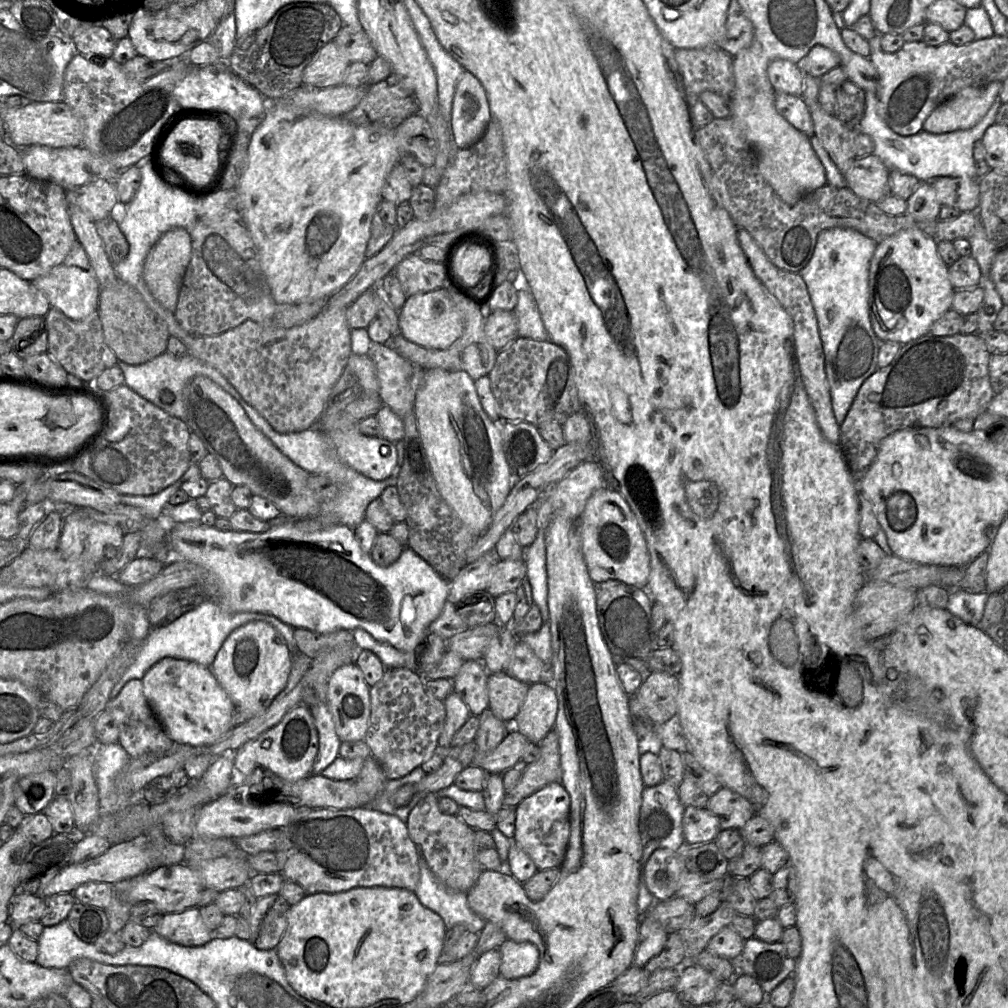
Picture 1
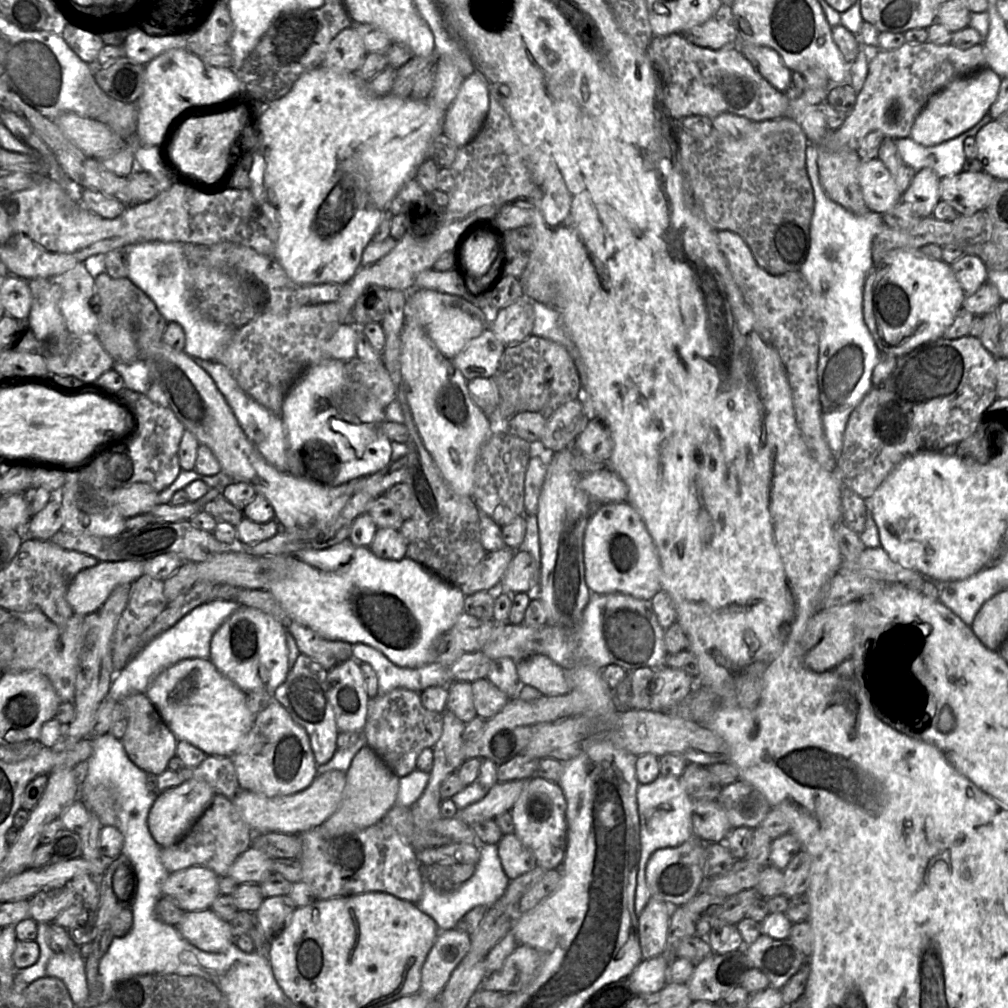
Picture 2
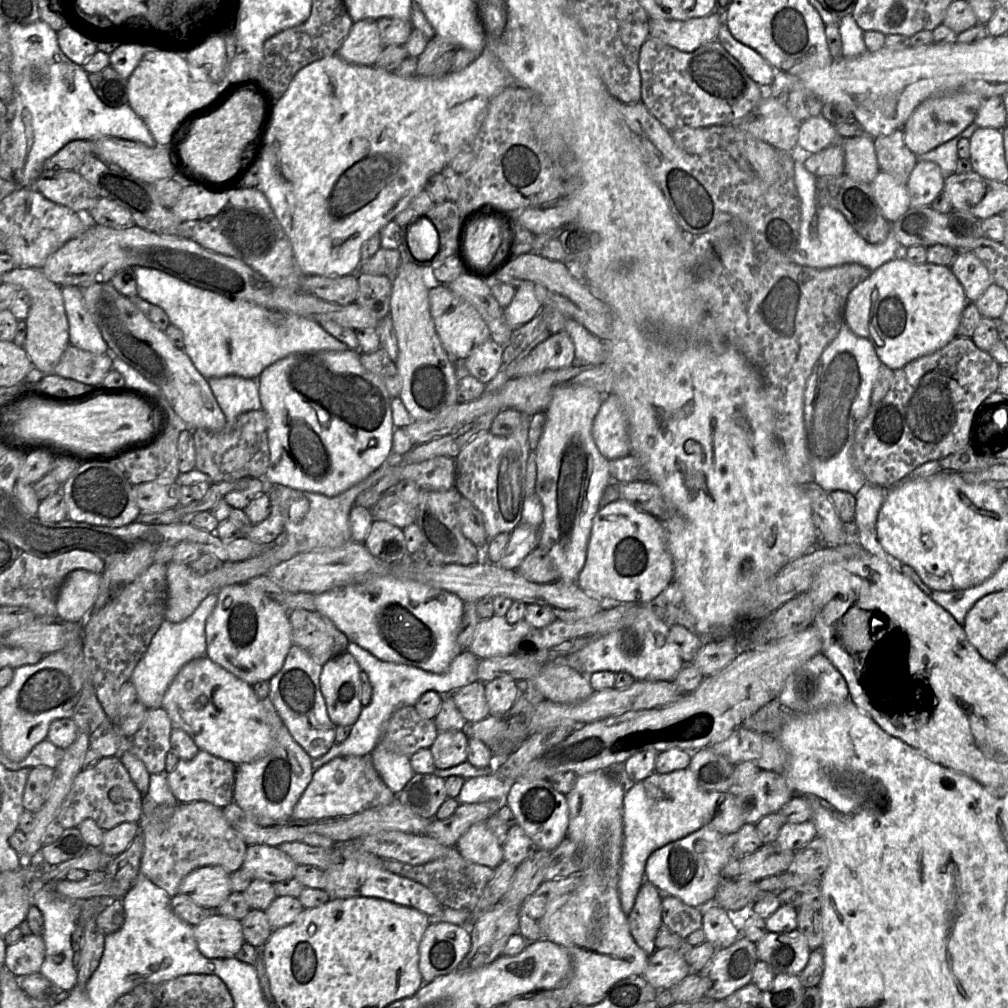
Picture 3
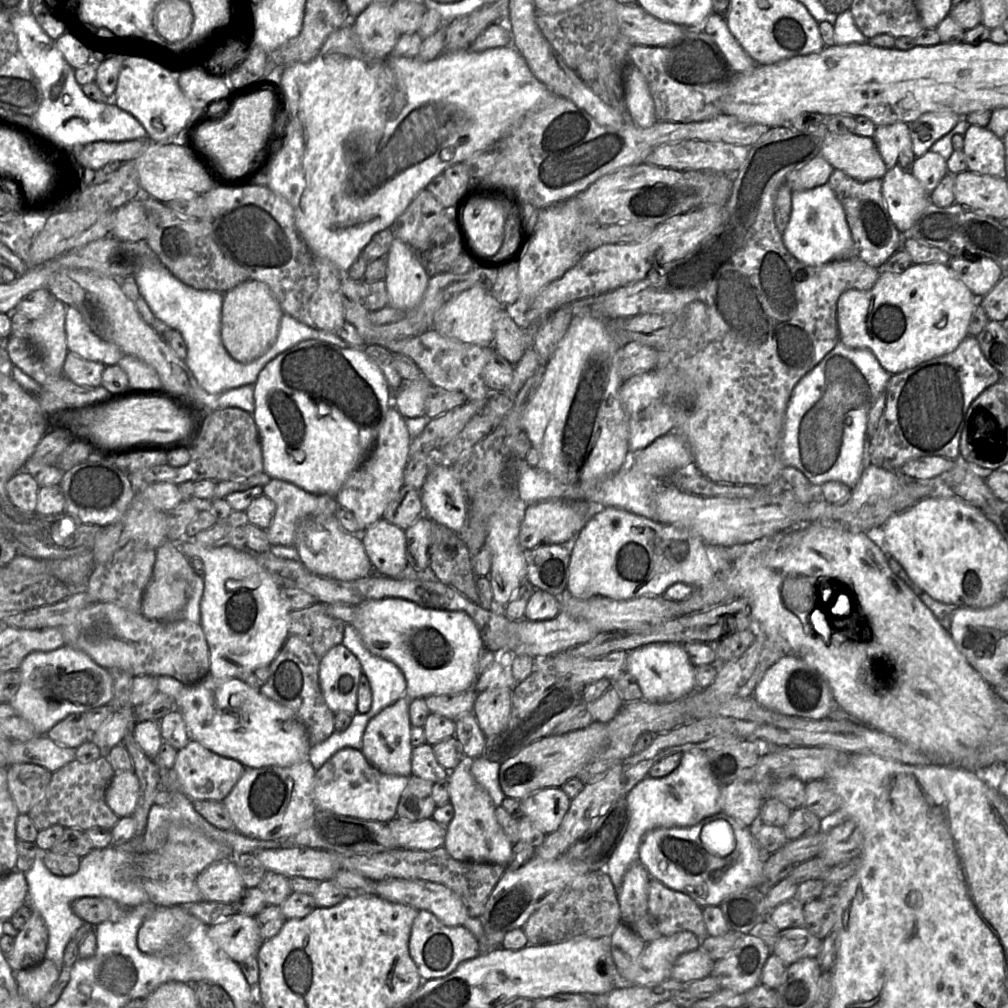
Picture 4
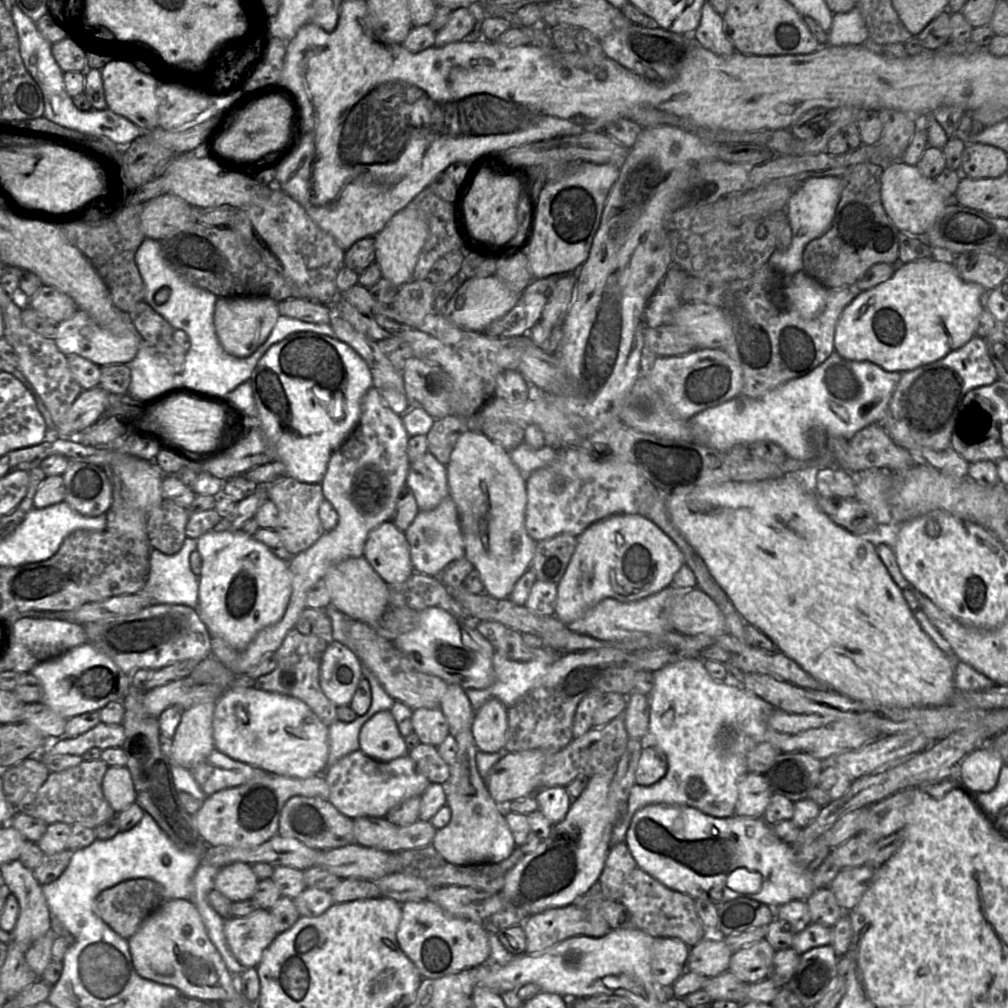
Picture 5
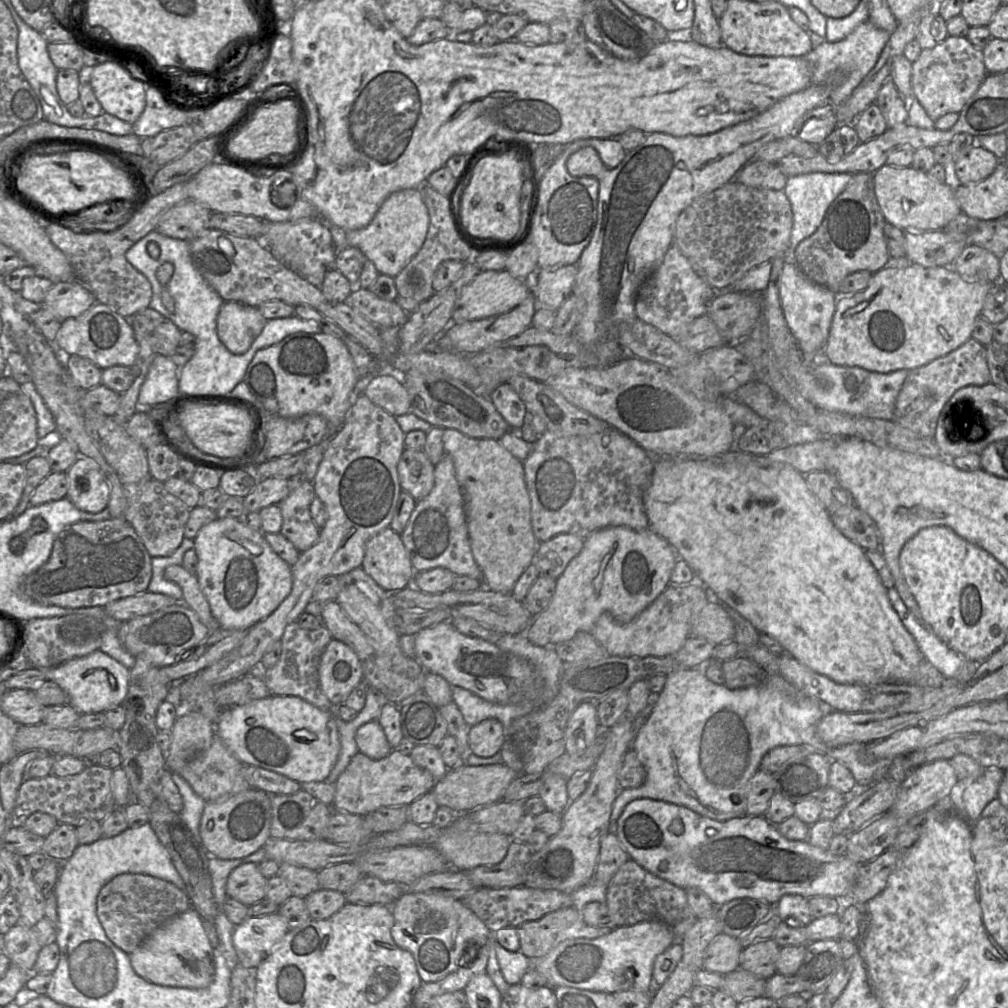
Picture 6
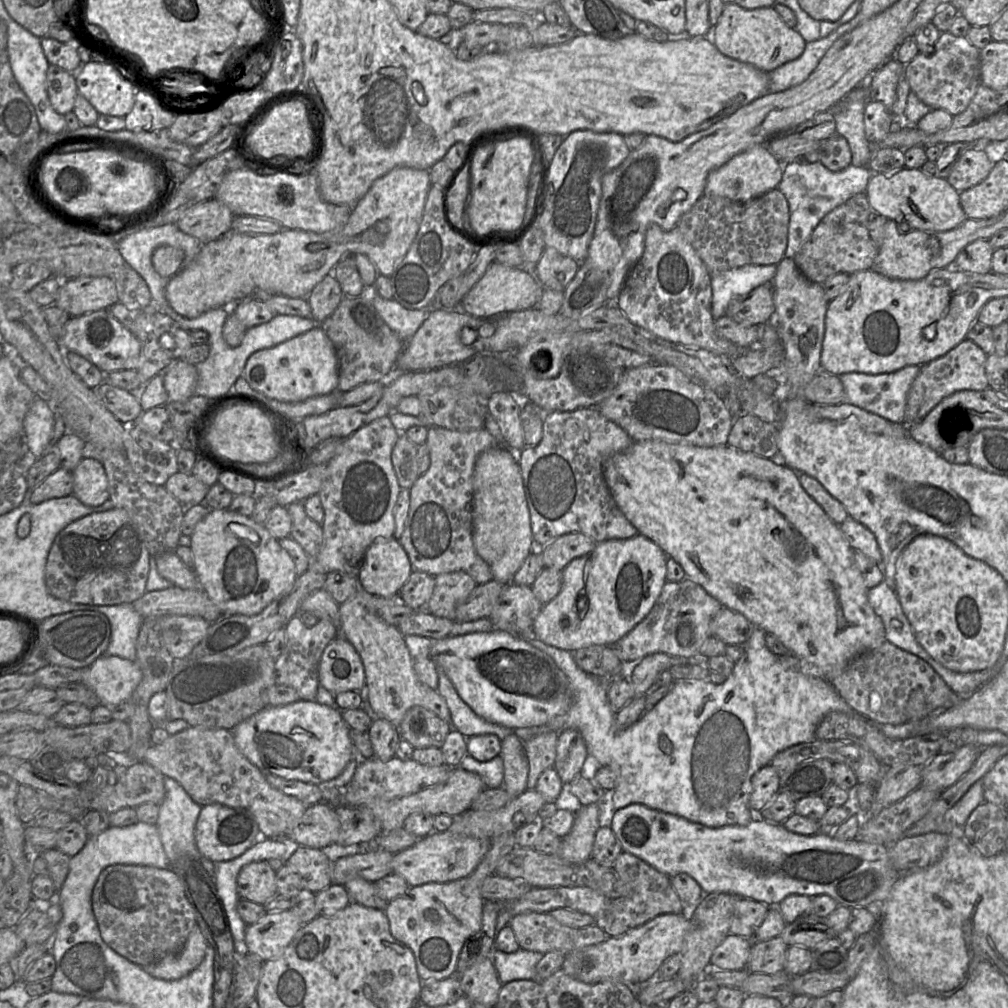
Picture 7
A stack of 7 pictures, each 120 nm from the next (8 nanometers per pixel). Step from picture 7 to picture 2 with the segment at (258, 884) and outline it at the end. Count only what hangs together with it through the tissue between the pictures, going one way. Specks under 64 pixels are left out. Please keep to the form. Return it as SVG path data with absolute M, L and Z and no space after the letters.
M191 866L169 873L162 886L163 896L172 898L185 912L210 909L220 895L218 876L203 866Z

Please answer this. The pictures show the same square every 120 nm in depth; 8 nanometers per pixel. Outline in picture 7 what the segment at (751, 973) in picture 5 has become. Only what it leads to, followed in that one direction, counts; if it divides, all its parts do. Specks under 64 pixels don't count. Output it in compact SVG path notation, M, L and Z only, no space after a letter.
M780 937L753 943L747 963L751 973L775 974L784 971L788 945Z

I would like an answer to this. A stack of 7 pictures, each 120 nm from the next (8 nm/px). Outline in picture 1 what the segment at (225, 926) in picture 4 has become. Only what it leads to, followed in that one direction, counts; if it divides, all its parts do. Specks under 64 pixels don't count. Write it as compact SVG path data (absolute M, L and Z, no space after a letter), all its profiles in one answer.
M198 907L164 914L151 931L172 943L189 947L205 945L215 937L214 931L205 925Z

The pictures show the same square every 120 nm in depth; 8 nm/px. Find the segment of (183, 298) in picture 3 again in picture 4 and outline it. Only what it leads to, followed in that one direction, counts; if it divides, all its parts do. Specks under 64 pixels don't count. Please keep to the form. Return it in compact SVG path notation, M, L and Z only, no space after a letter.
M163 265L143 266L135 275L140 293L157 319L177 330L187 345L184 361L195 376L198 384L207 393L220 393L254 384L262 369L279 354L305 340L321 340L340 348L352 347L333 332L314 329L288 314L280 320L278 335L273 345L260 357L248 363L235 361L225 349L221 338L221 311L225 293L201 291L191 288L178 279Z

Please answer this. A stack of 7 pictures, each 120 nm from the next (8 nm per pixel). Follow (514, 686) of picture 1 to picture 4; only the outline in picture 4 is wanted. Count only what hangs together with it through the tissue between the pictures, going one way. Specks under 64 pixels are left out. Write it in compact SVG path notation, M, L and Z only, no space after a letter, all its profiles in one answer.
M472 688L459 693L430 695L424 699L430 714L456 721L466 713L473 713L477 694Z

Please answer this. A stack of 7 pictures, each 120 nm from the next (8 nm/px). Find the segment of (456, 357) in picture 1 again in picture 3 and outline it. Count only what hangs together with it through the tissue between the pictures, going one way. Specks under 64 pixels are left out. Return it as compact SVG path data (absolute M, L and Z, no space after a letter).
M489 338L484 343L476 346L464 360L455 362L461 362L462 367L467 374L474 376L480 382L487 384L497 375L498 371L500 370L503 352L504 347Z

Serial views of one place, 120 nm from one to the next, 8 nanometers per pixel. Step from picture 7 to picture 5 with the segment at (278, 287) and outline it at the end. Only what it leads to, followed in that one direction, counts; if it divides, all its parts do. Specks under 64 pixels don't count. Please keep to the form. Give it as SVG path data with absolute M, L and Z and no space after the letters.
M407 206L395 214L386 226L374 236L375 263L379 265L382 277L397 287L410 282L427 238L428 225L414 208Z

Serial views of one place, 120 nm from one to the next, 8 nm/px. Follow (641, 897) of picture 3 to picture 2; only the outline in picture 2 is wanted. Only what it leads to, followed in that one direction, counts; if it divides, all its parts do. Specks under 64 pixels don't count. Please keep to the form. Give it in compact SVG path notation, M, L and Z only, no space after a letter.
M652 897L638 915L638 937L643 960L662 955L667 940L671 907Z

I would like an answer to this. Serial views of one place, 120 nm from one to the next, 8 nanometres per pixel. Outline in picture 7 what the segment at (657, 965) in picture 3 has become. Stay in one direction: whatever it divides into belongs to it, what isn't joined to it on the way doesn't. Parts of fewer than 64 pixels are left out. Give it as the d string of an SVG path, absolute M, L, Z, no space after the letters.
M729 934L714 950L710 965L719 970L747 969L752 942L743 936Z

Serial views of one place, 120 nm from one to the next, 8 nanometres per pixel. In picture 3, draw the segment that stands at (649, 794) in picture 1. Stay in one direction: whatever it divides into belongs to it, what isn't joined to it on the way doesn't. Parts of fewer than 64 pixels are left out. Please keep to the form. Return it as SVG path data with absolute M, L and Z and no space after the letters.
M688 767L664 774L653 772L628 786L624 796L624 843L618 883L621 908L626 915L631 912L639 889L646 881L645 866L649 856L706 825L708 793L700 788Z

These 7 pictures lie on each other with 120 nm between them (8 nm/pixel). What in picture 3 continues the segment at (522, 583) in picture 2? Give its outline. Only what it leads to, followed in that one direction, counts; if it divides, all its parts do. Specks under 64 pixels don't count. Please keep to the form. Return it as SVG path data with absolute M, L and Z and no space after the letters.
M542 547L532 550L516 570L533 583L549 584L560 580L556 567Z

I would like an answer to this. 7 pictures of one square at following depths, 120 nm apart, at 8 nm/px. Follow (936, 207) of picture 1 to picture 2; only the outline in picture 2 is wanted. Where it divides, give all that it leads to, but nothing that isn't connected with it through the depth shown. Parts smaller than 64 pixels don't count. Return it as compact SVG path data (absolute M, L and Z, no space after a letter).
M931 168L917 171L903 200L921 217L932 216L941 200L941 178Z

